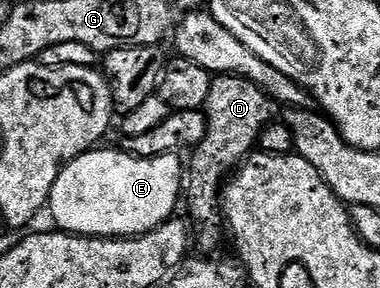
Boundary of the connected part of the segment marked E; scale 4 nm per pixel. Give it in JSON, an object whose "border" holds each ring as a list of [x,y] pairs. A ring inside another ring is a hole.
{"border":[[[96,148],[89,150],[87,153],[75,158],[70,164],[63,167],[63,170],[57,176],[57,184],[53,184],[53,192],[49,203],[49,214],[55,217],[55,222],[60,231],[76,236],[90,236],[92,238],[138,238],[140,234],[148,234],[150,230],[156,230],[158,226],[162,226],[164,222],[172,221],[175,205],[180,205],[181,191],[185,186],[185,166],[178,154],[166,154],[165,156],[157,156],[156,158],[136,158],[134,154],[120,152],[115,150],[103,150],[104,148]]]}

